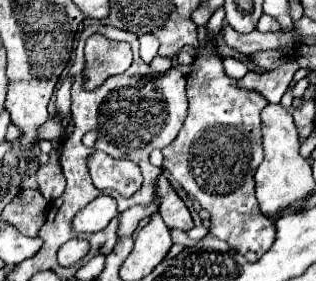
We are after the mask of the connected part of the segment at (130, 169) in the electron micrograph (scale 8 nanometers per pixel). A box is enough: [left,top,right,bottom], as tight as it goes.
[87,151,143,197]

